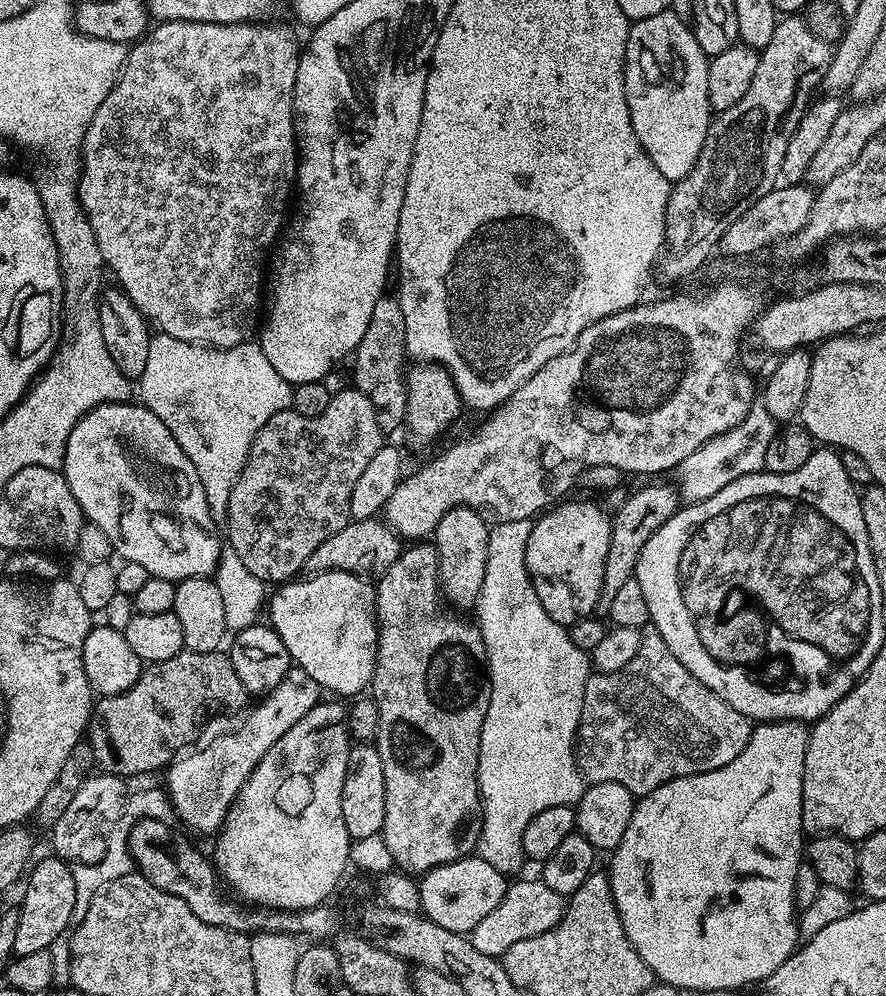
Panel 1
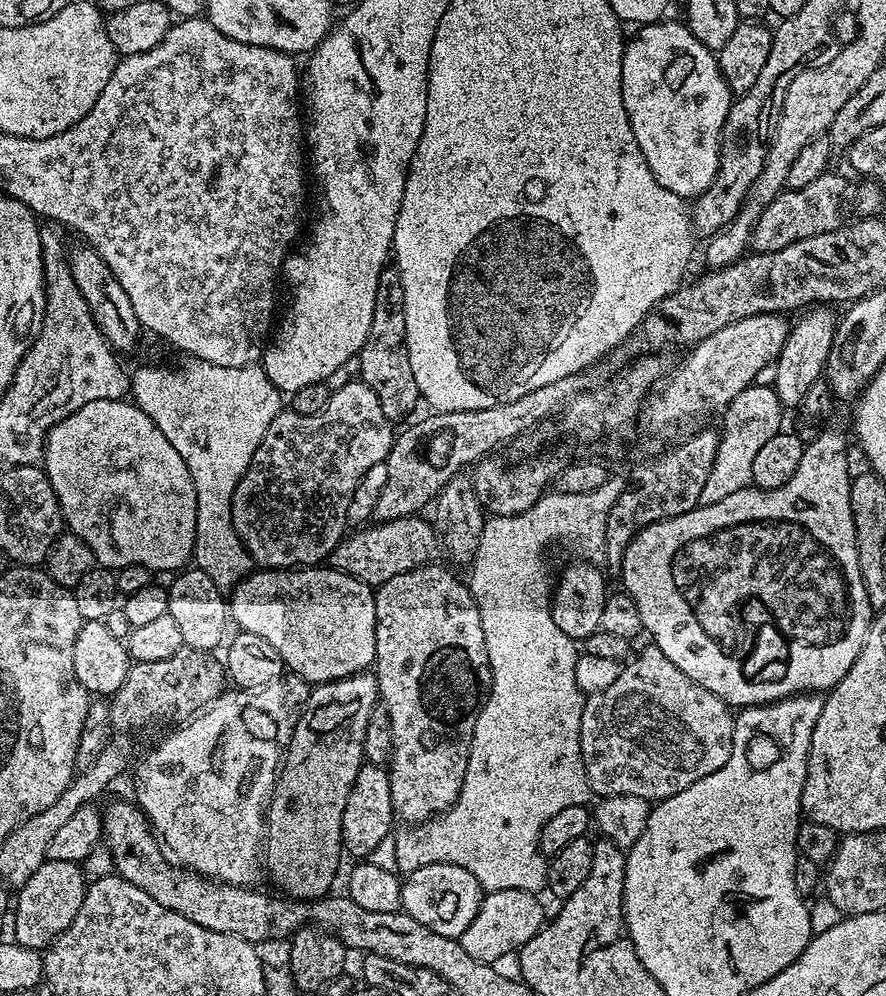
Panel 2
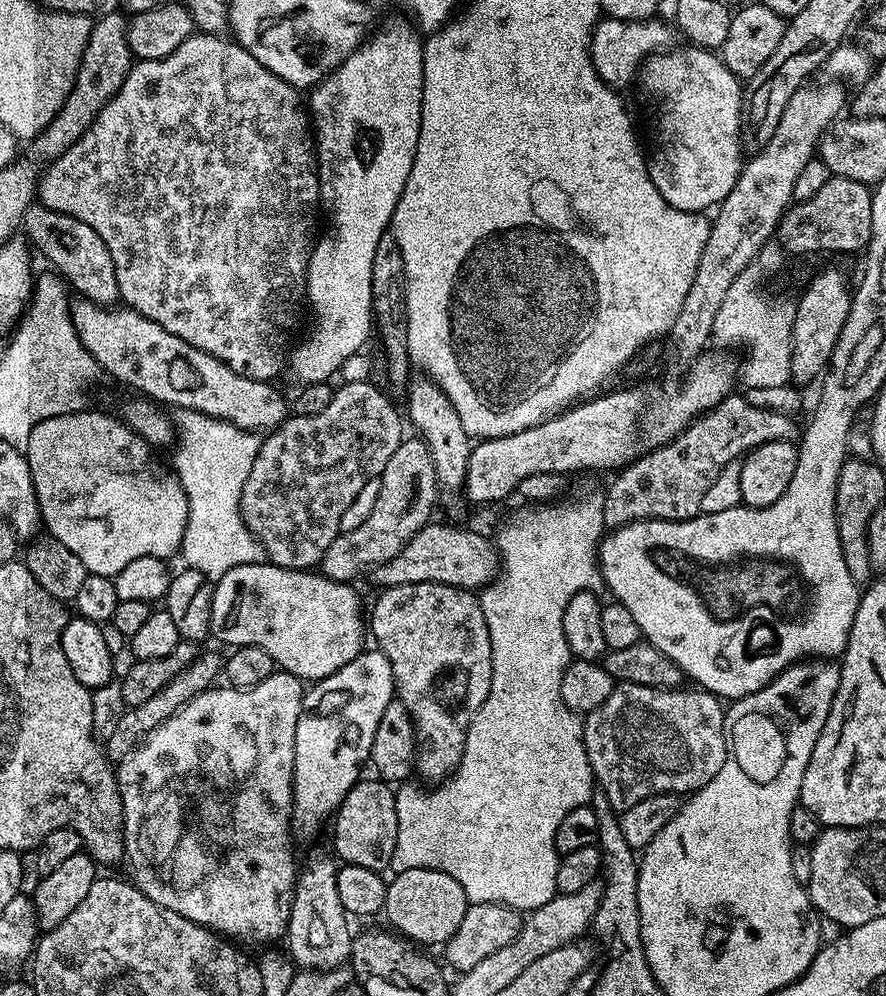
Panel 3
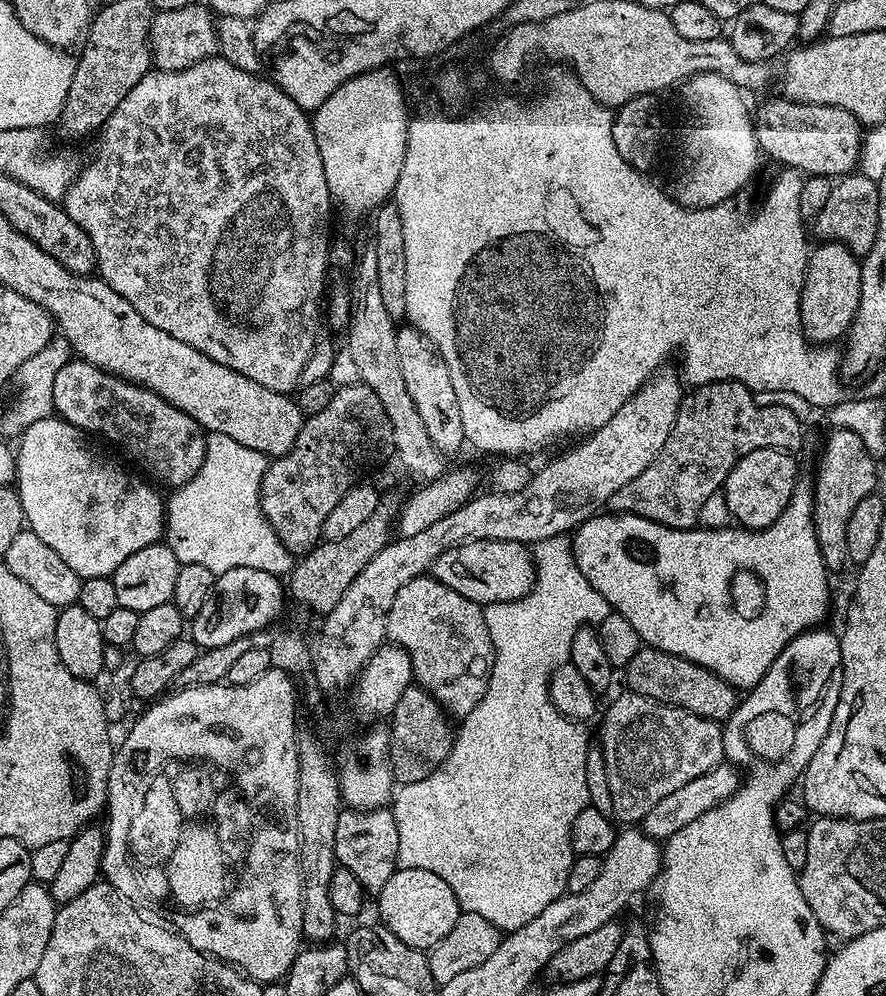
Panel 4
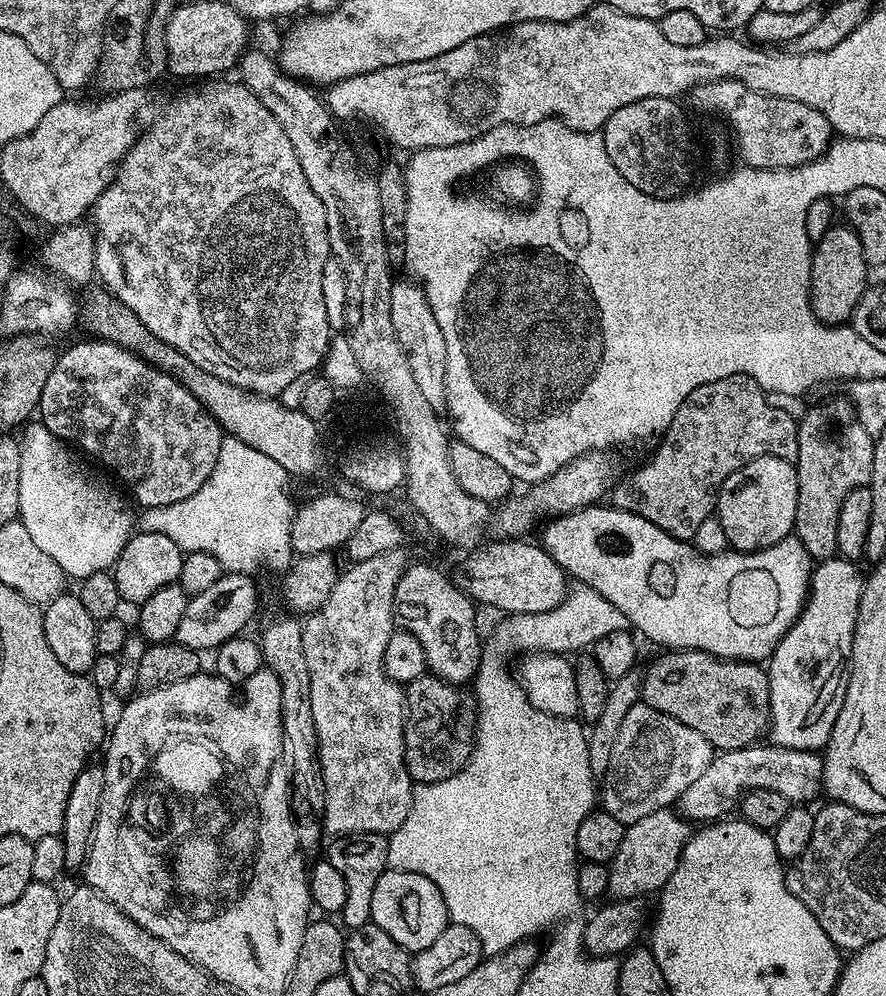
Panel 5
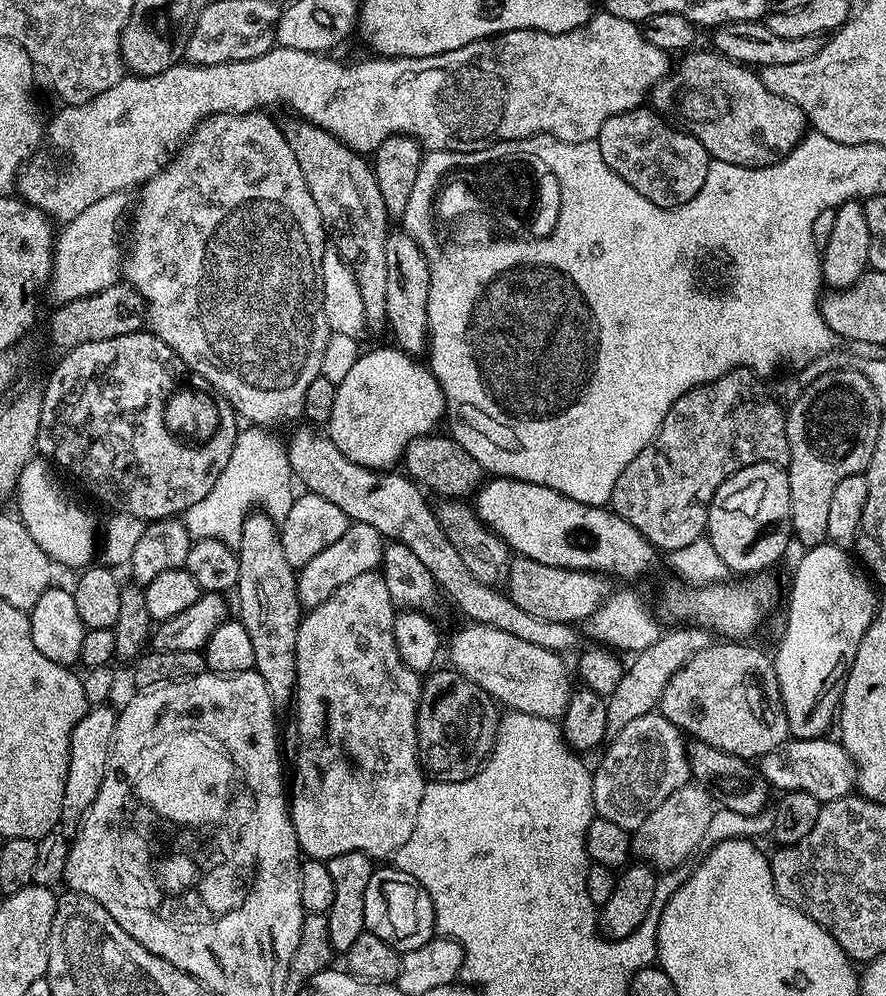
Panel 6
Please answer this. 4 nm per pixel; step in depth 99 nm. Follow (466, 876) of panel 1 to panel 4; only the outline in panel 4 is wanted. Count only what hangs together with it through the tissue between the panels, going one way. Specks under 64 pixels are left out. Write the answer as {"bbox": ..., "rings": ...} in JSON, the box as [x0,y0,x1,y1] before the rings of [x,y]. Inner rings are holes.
{"bbox":[378,867,460,950],"rings":[[[397,867],[396,872],[382,886],[378,894],[380,900],[380,916],[384,927],[389,928],[406,946],[414,946],[421,950],[434,947],[450,930],[454,927],[454,922],[458,922],[460,917],[460,903],[458,898],[454,898],[454,890],[438,878],[430,870],[418,870],[417,868]]]}

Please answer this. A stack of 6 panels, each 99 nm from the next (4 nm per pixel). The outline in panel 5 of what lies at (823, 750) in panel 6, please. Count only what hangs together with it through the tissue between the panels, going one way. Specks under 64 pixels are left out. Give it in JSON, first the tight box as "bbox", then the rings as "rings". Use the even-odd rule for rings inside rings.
{"bbox":[678,742,824,822],"rings":[[[757,742],[749,744],[746,748],[735,748],[729,752],[723,750],[717,751],[713,755],[710,766],[706,766],[706,774],[702,778],[694,781],[694,786],[686,786],[686,790],[680,795],[678,801],[678,811],[685,820],[695,822],[695,820],[704,820],[700,822],[715,822],[721,818],[727,817],[728,812],[737,807],[740,797],[750,790],[778,790],[782,798],[796,806],[804,806],[822,792],[824,783],[824,762],[819,751],[807,752],[806,750],[790,750],[783,748],[771,742]]]}

